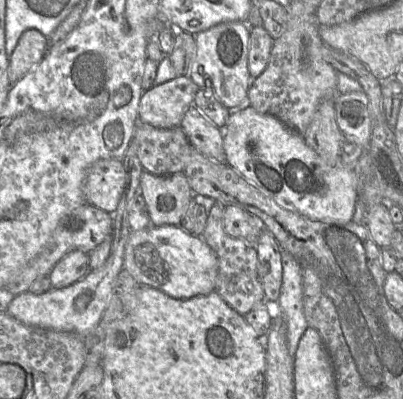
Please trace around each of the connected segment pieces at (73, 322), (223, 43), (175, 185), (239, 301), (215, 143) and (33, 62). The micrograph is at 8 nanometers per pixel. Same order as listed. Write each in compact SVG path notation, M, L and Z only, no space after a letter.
M122 240L115 242L103 266L90 270L84 278L68 287L51 288L40 295L30 291L16 295L8 305L6 313L29 326L73 332L81 338L86 337L98 325L109 303L118 274L123 269L126 243L127 241Z
M243 22L217 24L195 35L196 56L188 77L201 89L211 88L230 111L248 107L248 87L253 79L248 71L250 27Z
M143 171L139 192L154 227L180 226L181 217L190 199L190 186L183 173L156 176Z
M215 202L207 213L206 225L201 237L214 252L218 261L214 291L230 308L241 316L245 316L255 306L263 304L265 300L262 282L258 276L258 257L253 246L225 233L223 229L224 207L224 204Z
M194 105L188 108L179 127L196 151L217 163L226 162L222 129L210 122Z
M28 29L22 33L10 56L8 78L14 84L31 71L47 53L47 39L40 31Z

